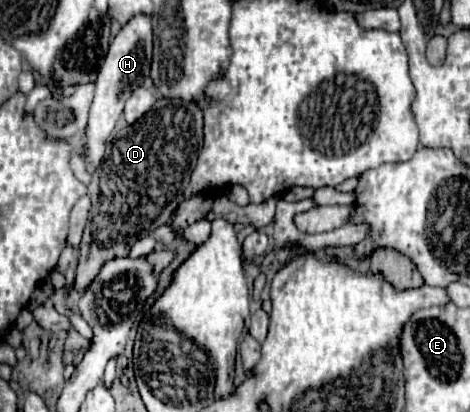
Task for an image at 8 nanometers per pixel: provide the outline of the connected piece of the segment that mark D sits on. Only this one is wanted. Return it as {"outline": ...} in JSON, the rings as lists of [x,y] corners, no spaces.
{"outline":[[[157,99],[157,103],[133,125],[123,129],[119,137],[109,143],[107,155],[101,161],[101,167],[97,169],[99,175],[99,199],[97,207],[89,213],[87,227],[81,239],[81,255],[77,265],[77,275],[73,289],[83,293],[85,287],[97,277],[97,271],[115,257],[127,257],[131,245],[161,227],[161,223],[167,223],[171,213],[183,203],[185,187],[189,185],[189,175],[197,163],[197,155],[201,151],[203,143],[203,111],[195,103],[187,103],[181,99]]]}

